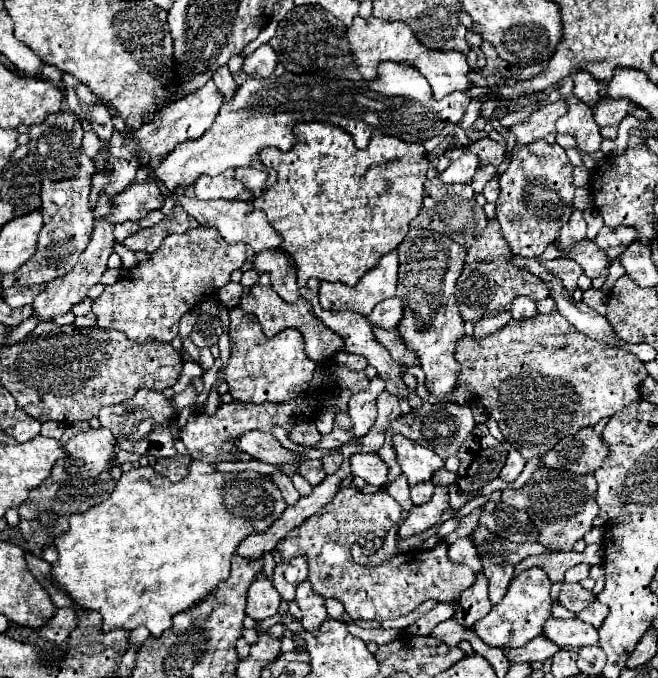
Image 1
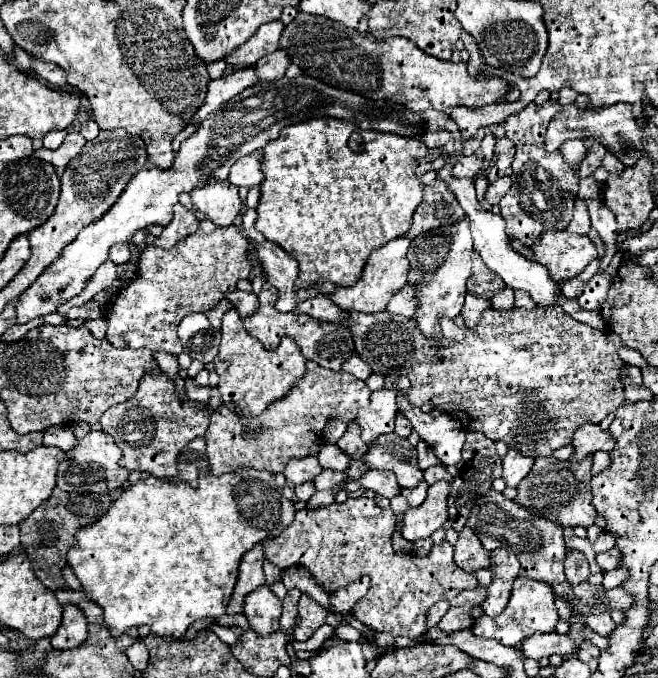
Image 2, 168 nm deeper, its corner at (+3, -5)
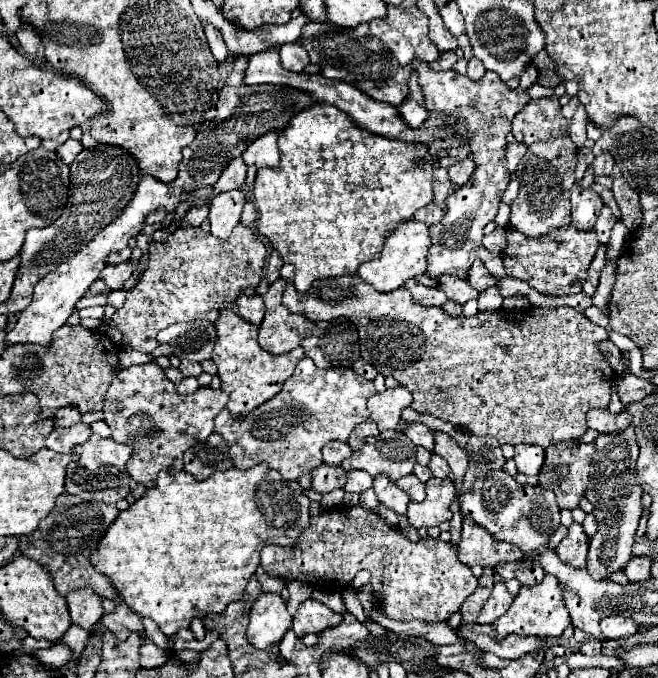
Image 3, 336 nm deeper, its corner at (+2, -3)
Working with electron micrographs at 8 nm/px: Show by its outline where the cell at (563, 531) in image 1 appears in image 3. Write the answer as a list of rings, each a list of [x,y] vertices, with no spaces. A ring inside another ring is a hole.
[[[564,441],[550,445],[546,449],[546,465],[542,465],[542,473],[538,473],[538,485],[542,489],[550,489],[556,495],[558,507],[560,509],[578,509],[580,499],[586,495],[588,487],[588,467],[594,455],[594,445],[584,445],[584,443],[574,443],[574,441]]]

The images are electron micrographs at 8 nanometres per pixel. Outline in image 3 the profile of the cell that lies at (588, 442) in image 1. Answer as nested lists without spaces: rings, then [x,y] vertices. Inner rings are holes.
[[[592,409],[586,415],[588,427],[596,429],[600,435],[606,433],[620,433],[622,429],[626,429],[630,425],[630,415],[626,415],[624,411],[620,415],[612,415],[610,411],[604,409]]]

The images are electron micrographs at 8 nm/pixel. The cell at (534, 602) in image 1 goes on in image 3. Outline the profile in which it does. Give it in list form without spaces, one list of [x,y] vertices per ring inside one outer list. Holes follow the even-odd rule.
[[[544,575],[542,583],[538,585],[522,585],[512,607],[498,621],[492,623],[492,627],[496,629],[496,637],[500,639],[508,637],[510,633],[536,635],[536,637],[560,637],[568,625],[572,625],[572,621],[568,609],[564,607],[562,593],[554,575]]]

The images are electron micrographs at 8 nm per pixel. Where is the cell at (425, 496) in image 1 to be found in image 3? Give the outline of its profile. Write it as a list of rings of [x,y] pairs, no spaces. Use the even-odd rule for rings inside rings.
[[[414,473],[398,479],[396,485],[398,485],[400,489],[404,489],[404,491],[410,495],[410,499],[414,499],[414,501],[422,501],[422,499],[424,499],[424,483],[422,483]]]

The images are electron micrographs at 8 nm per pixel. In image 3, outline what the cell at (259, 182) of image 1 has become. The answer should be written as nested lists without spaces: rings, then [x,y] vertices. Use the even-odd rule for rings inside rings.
[[[270,131],[266,135],[262,135],[258,141],[254,141],[244,153],[242,153],[242,161],[246,167],[276,167],[280,161],[278,155],[278,147],[276,147],[276,139],[278,133]]]

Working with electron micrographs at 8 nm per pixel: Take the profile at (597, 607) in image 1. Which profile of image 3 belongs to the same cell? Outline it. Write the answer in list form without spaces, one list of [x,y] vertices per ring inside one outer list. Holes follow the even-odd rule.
[[[604,617],[600,621],[600,627],[602,627],[602,633],[606,639],[622,639],[622,637],[630,637],[638,631],[638,625],[626,617]]]

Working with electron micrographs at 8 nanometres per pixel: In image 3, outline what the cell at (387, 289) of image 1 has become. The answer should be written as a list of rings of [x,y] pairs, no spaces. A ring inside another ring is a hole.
[[[410,219],[406,223],[400,223],[398,229],[384,241],[384,249],[382,249],[380,257],[370,263],[362,263],[356,275],[362,277],[362,281],[366,281],[368,285],[374,285],[374,289],[380,289],[380,293],[390,293],[390,291],[402,287],[402,283],[406,279],[426,273],[428,247],[430,247],[428,227],[420,221]]]

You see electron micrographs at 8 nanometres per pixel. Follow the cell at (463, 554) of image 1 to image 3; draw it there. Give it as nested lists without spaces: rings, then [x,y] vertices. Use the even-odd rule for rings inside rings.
[[[464,519],[458,559],[468,567],[496,567],[502,561],[520,561],[522,551],[512,543],[496,543],[486,529],[474,525],[470,519]]]

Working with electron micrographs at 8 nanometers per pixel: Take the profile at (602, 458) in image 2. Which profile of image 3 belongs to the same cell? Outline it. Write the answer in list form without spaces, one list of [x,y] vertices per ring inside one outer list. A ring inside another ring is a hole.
[[[630,425],[626,431],[600,435],[596,439],[594,461],[590,463],[590,485],[586,491],[586,499],[594,505],[594,517],[598,519],[598,533],[590,541],[588,553],[588,573],[594,579],[604,579],[608,573],[622,569],[630,561],[634,533],[638,527],[638,519],[642,515],[642,489],[636,483],[636,459],[638,445],[634,439],[634,427]]]

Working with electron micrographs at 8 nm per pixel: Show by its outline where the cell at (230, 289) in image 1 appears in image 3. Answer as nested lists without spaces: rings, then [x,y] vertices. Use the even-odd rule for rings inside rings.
[[[242,295],[238,297],[236,301],[238,309],[240,309],[240,315],[248,321],[248,323],[254,323],[254,325],[260,325],[262,317],[264,317],[264,303],[262,303],[262,297],[258,295]]]

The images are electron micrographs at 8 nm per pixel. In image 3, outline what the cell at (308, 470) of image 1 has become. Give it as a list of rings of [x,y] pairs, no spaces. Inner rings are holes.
[[[346,471],[346,485],[344,491],[348,493],[362,493],[372,487],[372,475],[366,471]]]

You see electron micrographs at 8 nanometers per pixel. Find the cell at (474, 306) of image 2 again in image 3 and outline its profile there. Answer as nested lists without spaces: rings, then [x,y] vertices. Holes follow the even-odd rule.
[[[419,275],[415,279],[426,287],[436,287],[442,289],[452,301],[456,301],[458,305],[468,303],[470,299],[478,299],[478,291],[474,291],[464,279],[458,277],[450,277],[450,275],[442,275],[440,280],[433,280],[428,275]]]

